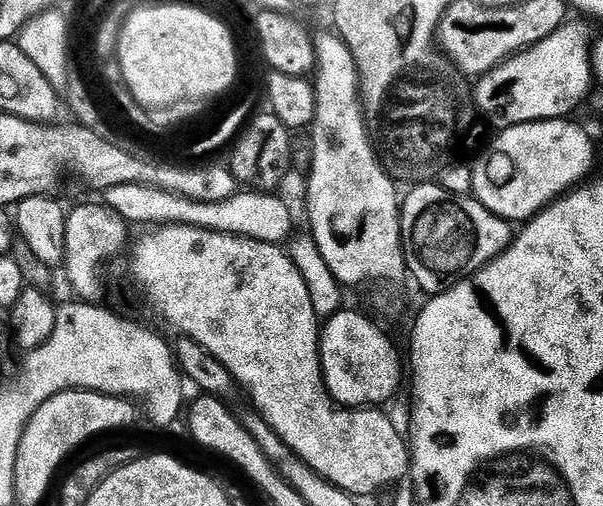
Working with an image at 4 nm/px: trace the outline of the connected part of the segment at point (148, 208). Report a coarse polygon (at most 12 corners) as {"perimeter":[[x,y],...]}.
{"perimeter":[[142,184],[104,203],[126,223],[187,224],[281,244],[288,206],[271,194],[194,202]]}

